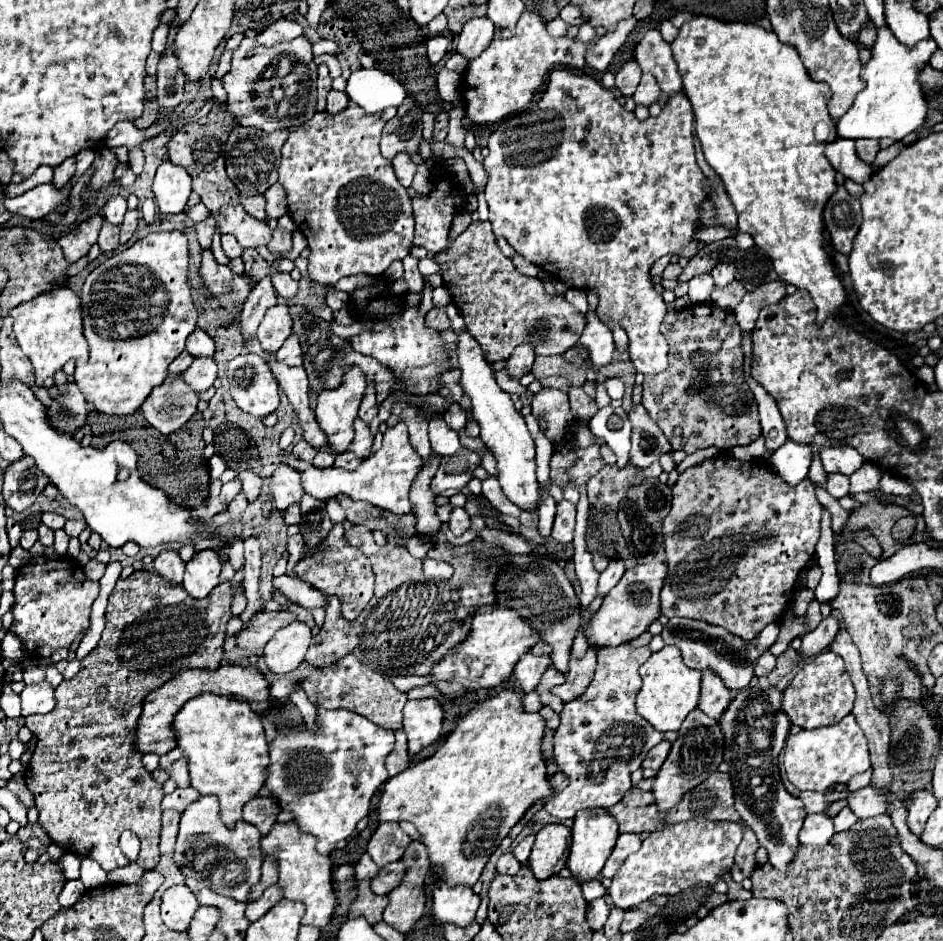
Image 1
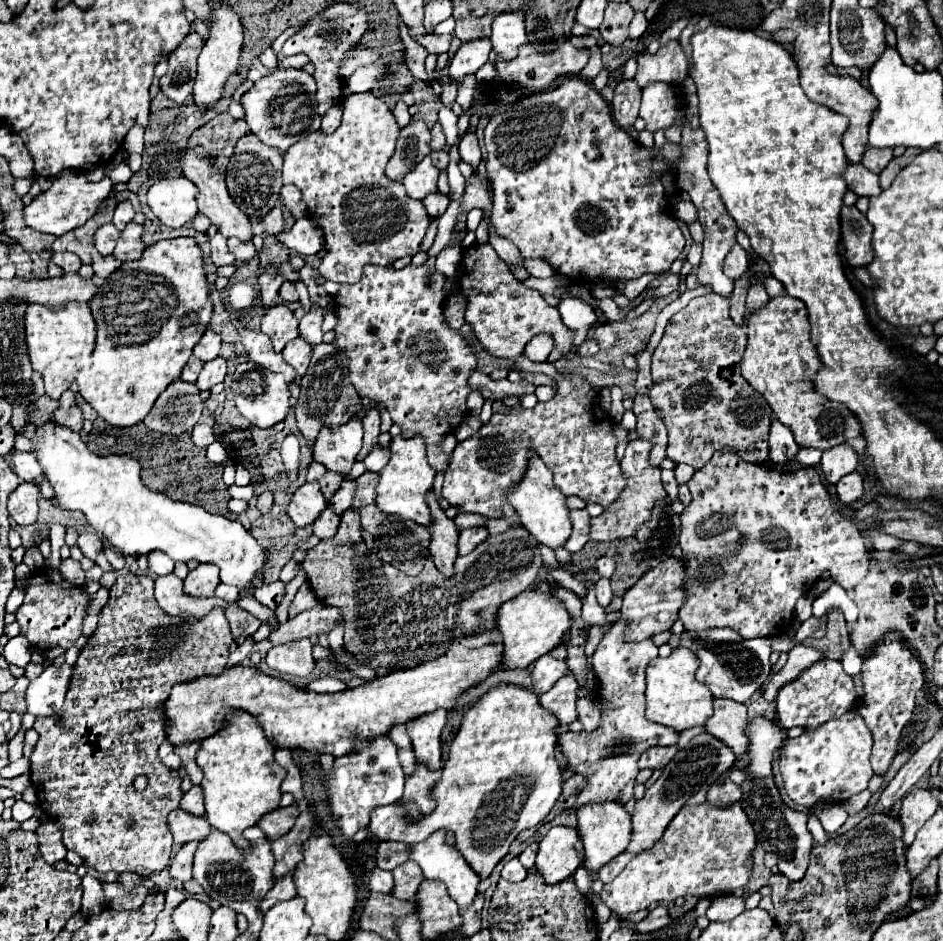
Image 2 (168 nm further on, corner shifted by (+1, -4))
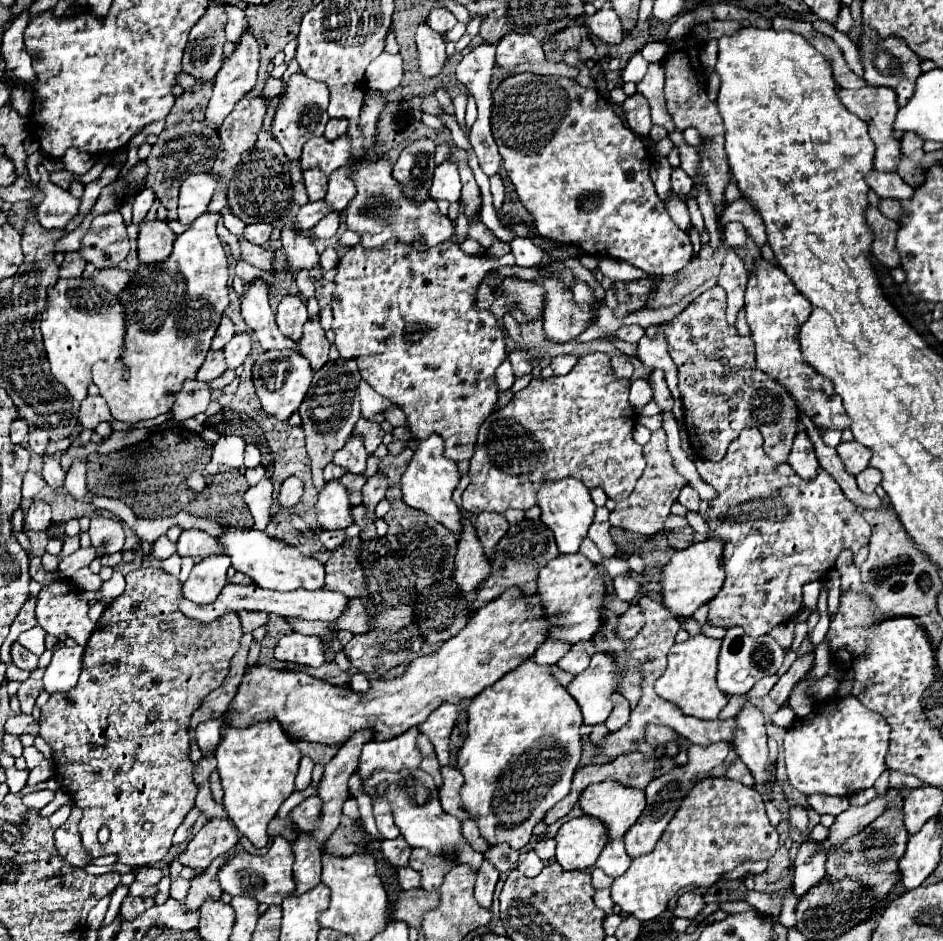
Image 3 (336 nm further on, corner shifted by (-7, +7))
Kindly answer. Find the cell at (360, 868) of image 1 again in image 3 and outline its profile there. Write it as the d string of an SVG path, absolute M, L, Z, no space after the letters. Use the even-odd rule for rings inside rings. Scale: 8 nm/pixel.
M400 867L396 873L396 879L402 889L414 889L420 887L420 875L410 867Z

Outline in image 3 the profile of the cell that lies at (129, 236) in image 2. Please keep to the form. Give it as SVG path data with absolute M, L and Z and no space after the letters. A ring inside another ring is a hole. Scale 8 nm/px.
M142 221L138 233L138 257L144 263L160 263L164 261L174 243L176 235L168 227L166 221Z

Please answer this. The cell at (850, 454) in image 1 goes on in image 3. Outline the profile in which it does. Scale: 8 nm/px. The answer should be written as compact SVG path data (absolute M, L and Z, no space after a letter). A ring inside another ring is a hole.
M842 441L836 447L836 451L838 451L848 473L856 475L856 473L860 473L862 469L868 467L868 461L870 461L870 449L868 447L858 445L856 441Z

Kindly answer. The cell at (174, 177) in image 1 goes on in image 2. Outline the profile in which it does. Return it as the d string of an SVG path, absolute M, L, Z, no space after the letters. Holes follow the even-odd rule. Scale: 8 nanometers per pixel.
M184 176L162 178L148 190L148 206L170 228L182 228L196 214L198 188Z

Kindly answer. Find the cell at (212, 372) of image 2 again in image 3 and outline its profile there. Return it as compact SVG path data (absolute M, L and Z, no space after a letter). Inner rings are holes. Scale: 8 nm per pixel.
M236 335L226 347L224 347L224 361L226 369L236 369L244 363L246 355L250 353L250 337L248 335Z

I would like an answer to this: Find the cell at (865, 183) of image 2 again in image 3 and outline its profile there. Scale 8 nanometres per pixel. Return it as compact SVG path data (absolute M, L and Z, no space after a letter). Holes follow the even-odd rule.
M872 169L866 175L866 183L878 197L890 197L890 199L908 199L912 197L912 187L902 181L902 177L894 171L876 171Z

